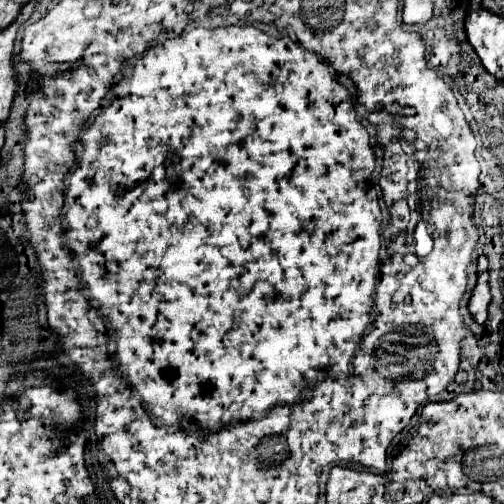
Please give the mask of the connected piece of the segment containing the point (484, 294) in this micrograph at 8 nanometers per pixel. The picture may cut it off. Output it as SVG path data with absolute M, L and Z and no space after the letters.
M482 254L478 258L478 284L474 288L474 294L470 298L470 312L478 324L484 324L488 318L488 306L490 306L490 284L488 284L488 258Z

